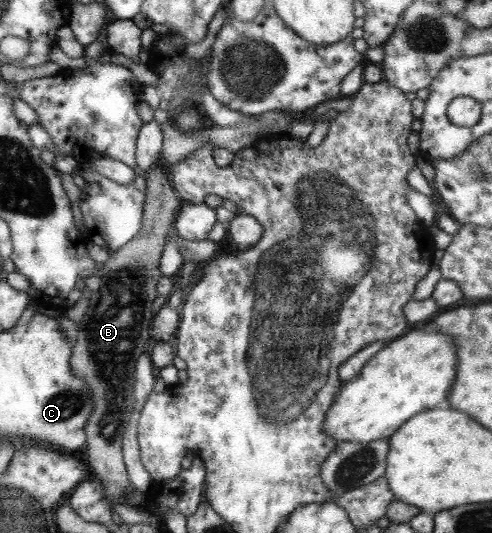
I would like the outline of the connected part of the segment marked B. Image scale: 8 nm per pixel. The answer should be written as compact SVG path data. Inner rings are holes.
M160 156L158 157L158 163L152 164L150 169L144 171L144 174L146 174L146 198L142 205L140 228L124 246L115 250L105 262L97 266L92 275L84 278L87 287L84 295L88 298L88 307L82 316L76 342L71 346L70 356L68 356L70 373L80 377L86 383L86 389L90 391L92 410L90 410L86 422L84 422L86 458L92 475L102 485L104 500L110 505L112 513L112 508L115 505L125 502L125 497L131 488L128 477L126 477L124 463L122 463L121 444L122 435L124 429L126 429L126 421L130 419L132 409L134 409L134 396L132 396L132 393L134 393L134 379L136 379L136 376L134 376L135 362L142 354L142 351L147 349L149 342L152 341L149 329L154 314L152 314L150 306L152 301L159 296L156 290L156 284L158 284L158 279L161 277L158 262L166 244L166 233L172 226L174 216L182 202L169 182L169 175L162 167Z

